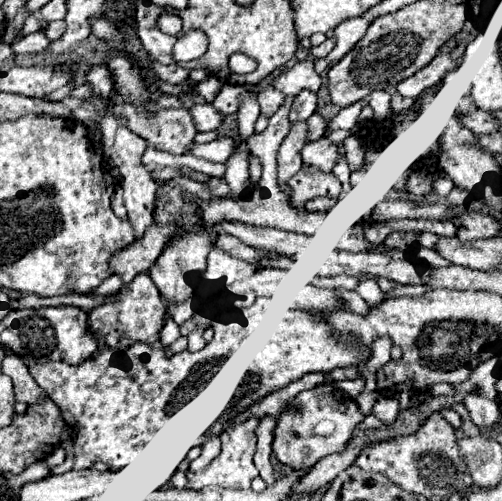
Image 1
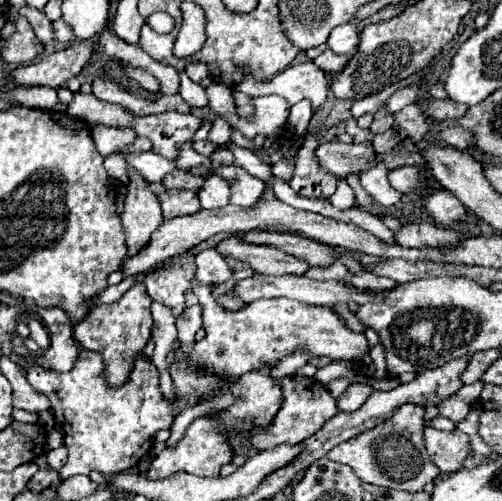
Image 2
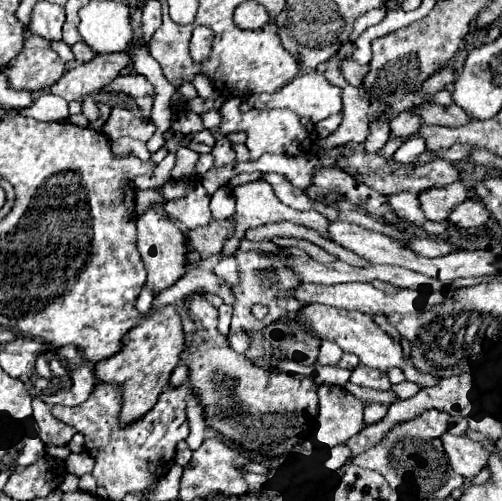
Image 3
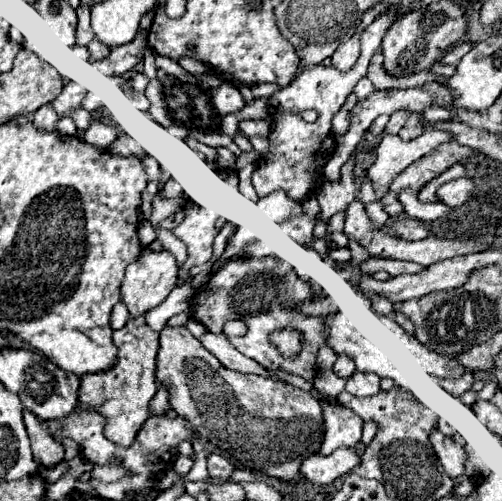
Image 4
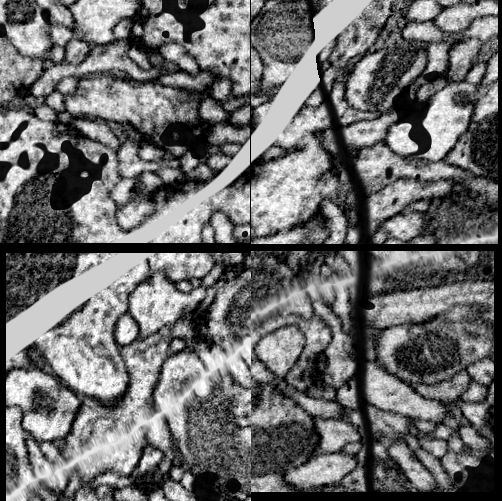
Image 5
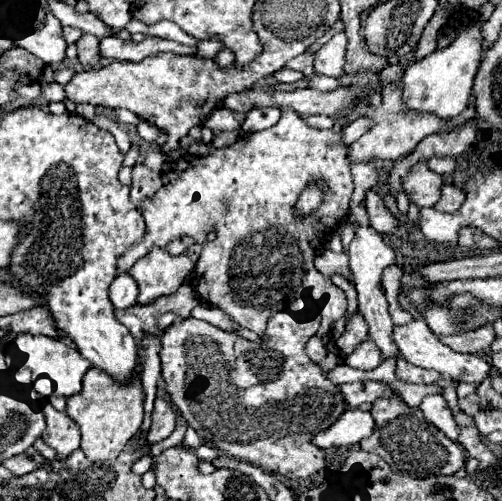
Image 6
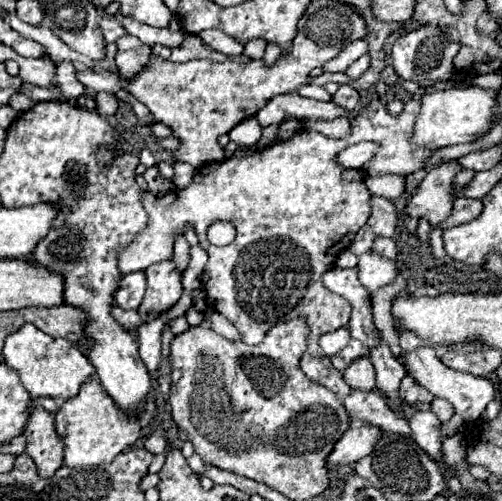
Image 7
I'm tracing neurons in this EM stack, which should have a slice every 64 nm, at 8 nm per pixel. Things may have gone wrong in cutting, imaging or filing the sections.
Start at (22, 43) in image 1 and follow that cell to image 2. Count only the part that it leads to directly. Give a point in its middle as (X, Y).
(43, 28)

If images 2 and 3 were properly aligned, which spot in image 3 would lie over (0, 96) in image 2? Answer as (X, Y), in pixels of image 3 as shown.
(16, 111)

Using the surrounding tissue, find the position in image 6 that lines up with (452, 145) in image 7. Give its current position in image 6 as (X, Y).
(429, 122)

